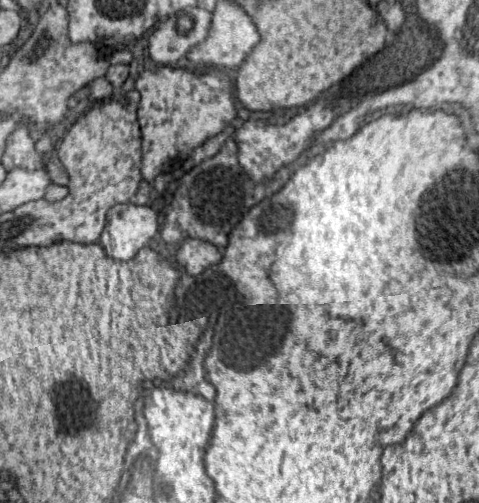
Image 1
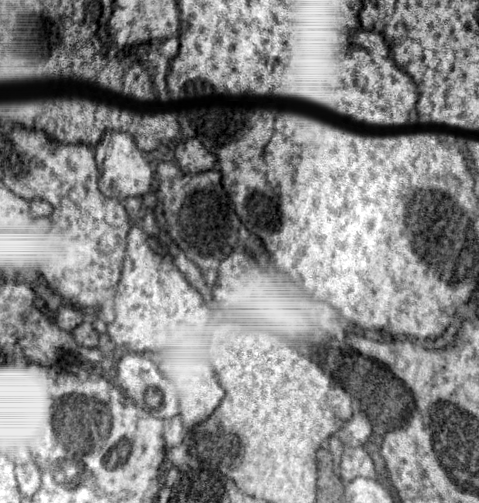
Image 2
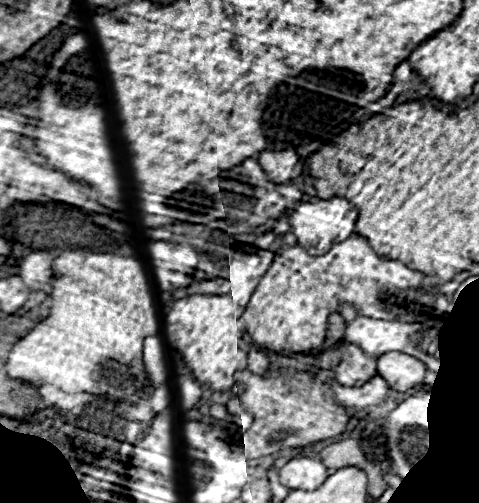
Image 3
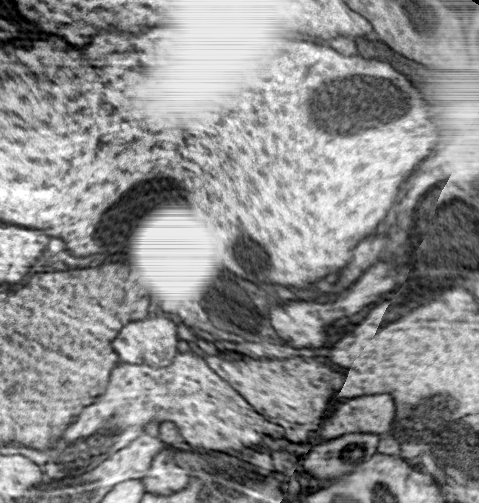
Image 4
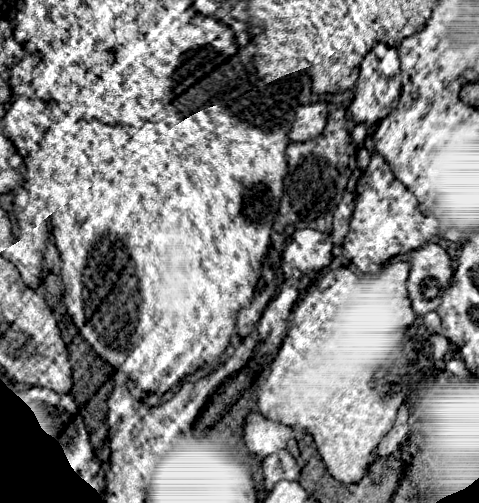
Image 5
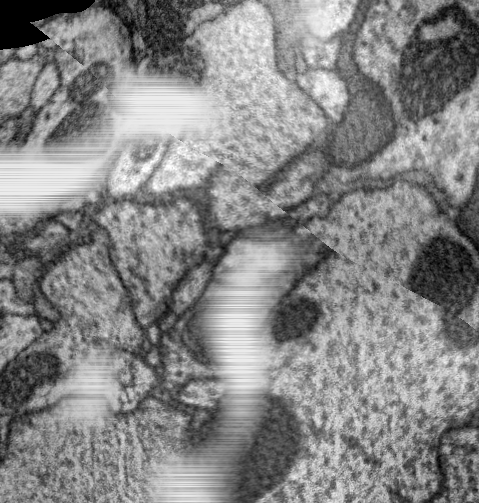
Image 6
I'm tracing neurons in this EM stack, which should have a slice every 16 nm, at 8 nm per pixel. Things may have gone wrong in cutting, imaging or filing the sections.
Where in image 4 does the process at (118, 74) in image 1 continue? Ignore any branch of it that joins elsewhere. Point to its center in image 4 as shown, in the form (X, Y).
(284, 459)

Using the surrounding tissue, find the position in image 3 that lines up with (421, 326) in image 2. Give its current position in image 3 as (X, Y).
(59, 152)

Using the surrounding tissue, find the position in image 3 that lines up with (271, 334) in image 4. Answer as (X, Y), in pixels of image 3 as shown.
(203, 270)

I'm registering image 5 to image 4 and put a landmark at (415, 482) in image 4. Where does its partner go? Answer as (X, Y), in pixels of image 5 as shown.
(473, 351)

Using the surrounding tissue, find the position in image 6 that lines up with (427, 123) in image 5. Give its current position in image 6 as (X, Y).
(91, 314)

